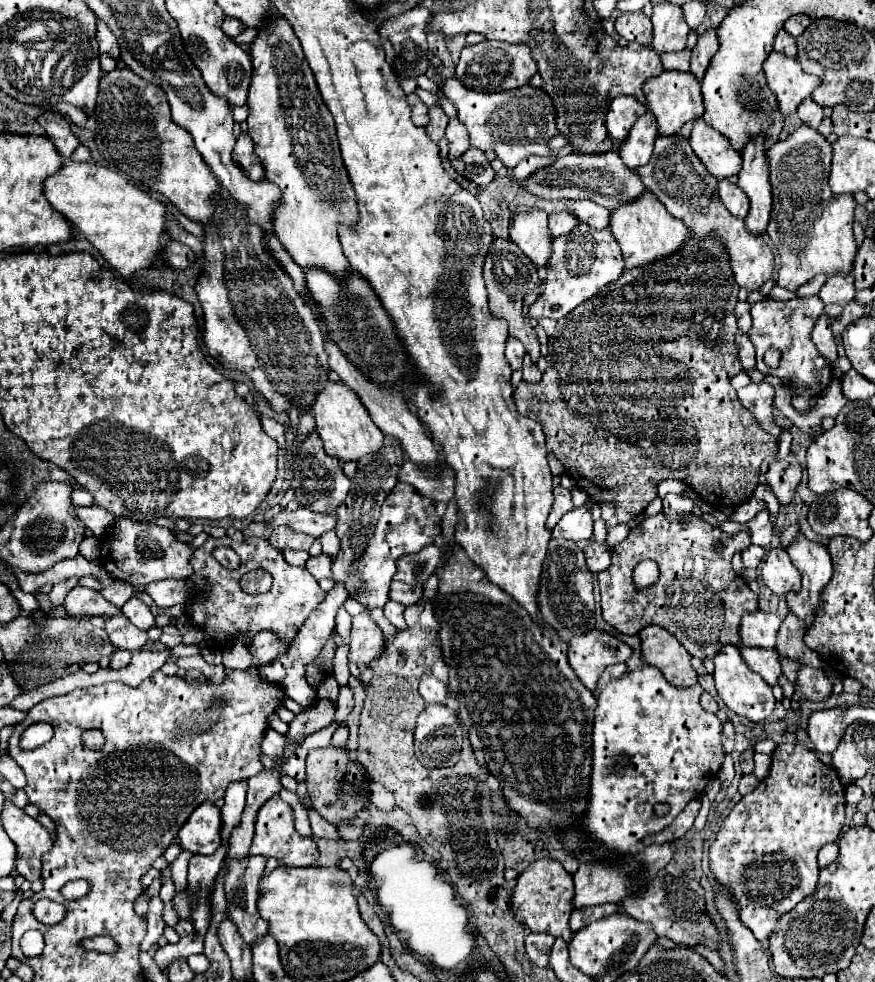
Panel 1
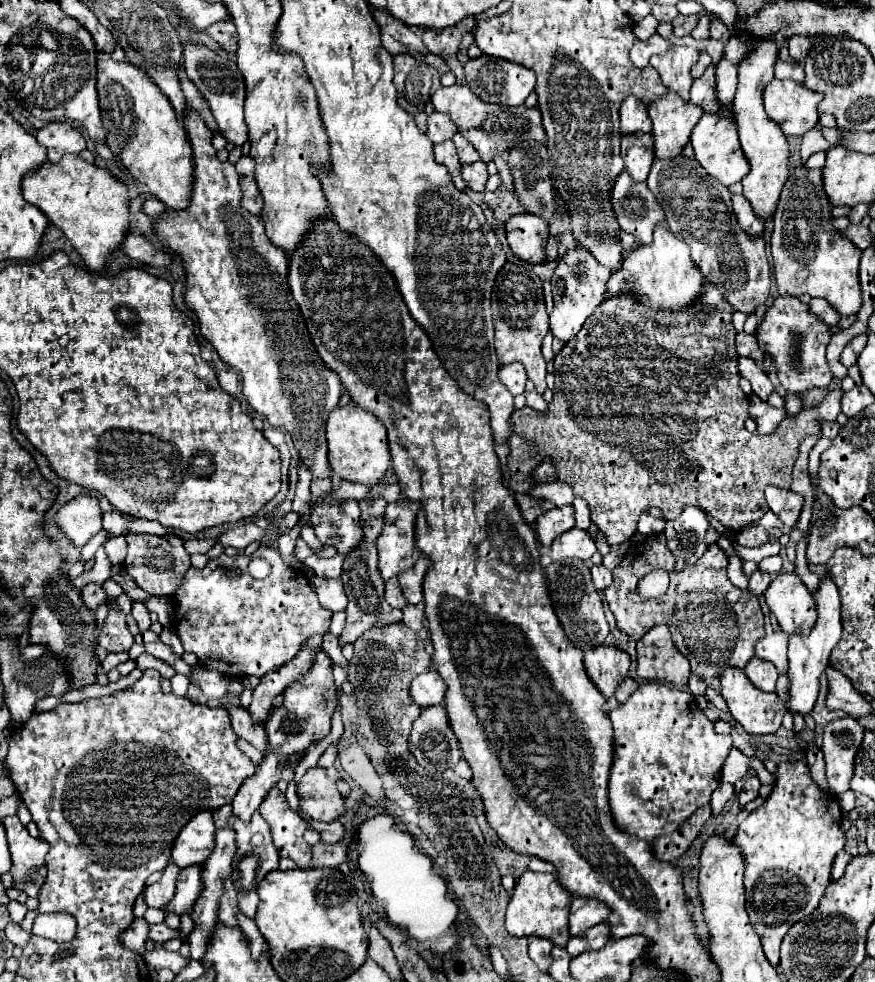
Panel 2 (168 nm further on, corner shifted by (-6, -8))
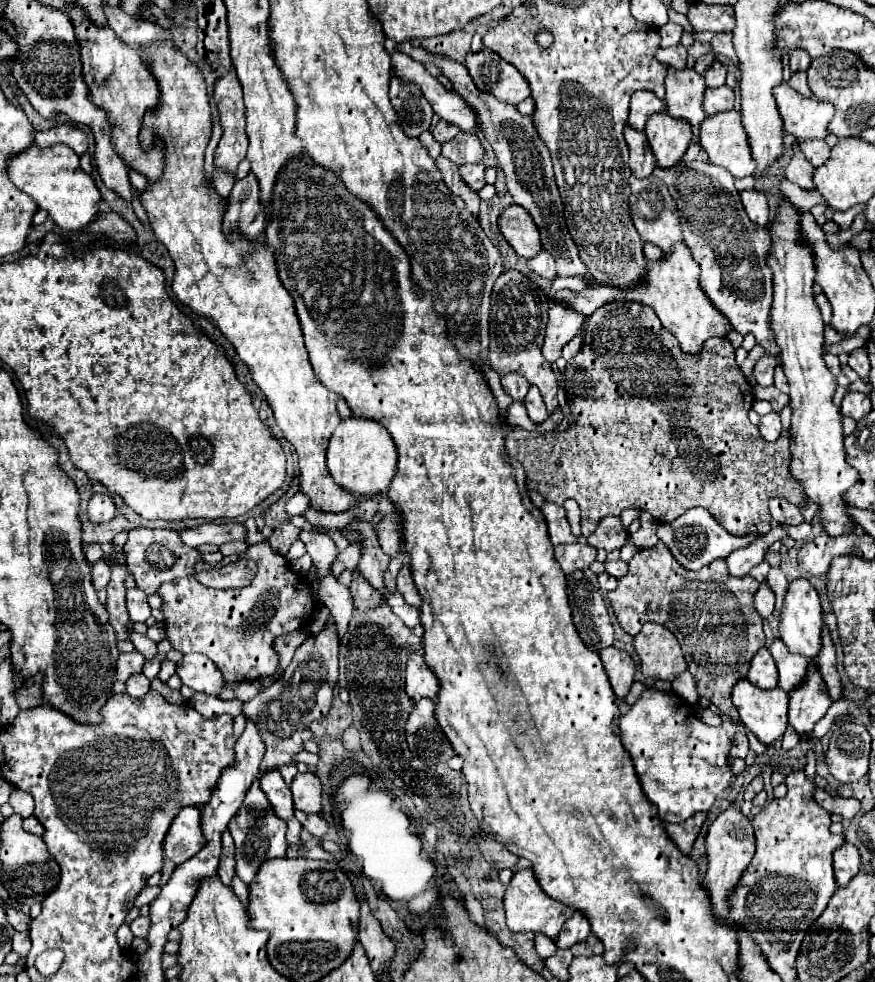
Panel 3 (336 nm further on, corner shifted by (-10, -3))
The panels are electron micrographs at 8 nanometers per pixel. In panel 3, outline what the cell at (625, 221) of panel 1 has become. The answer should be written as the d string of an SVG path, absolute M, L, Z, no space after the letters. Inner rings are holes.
M674 245L672 251L666 253L662 259L648 261L644 277L640 277L638 283L628 287L628 289L610 287L610 285L600 283L596 289L584 289L580 293L570 291L570 289L558 291L556 301L566 299L566 303L576 307L576 311L582 311L586 317L590 317L600 305L612 303L616 299L638 301L638 303L648 305L648 307L654 309L654 313L658 315L662 325L670 333L674 333L674 337L680 341L680 347L686 353L696 353L696 351L700 351L702 343L708 337L724 337L724 335L728 335L732 331L732 325L726 319L726 315L722 315L712 305L708 295L704 295L702 287L698 285L698 273L700 273L700 269L698 269L698 263L692 259L690 249L686 245Z

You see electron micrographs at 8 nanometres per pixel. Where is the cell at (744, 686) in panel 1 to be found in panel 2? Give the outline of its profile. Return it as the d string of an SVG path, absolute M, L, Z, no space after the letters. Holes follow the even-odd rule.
M730 666L730 668L724 668L724 674L722 674L722 680L720 680L720 682L722 682L720 694L722 694L722 698L726 700L732 718L734 718L748 734L754 734L754 736L774 734L774 732L780 728L786 708L784 708L784 704L780 702L780 698L778 698L776 692L768 694L768 692L758 690L758 688L746 678L746 674L744 674L742 670L732 668L732 666Z

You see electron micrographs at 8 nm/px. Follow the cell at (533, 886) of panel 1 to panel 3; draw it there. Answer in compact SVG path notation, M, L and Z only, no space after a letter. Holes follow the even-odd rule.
M522 869L522 871L516 871L512 881L508 883L508 889L506 889L506 895L504 895L504 909L506 909L506 921L508 921L508 927L510 931L514 933L522 933L522 931L532 931L532 933L544 933L548 935L550 939L556 941L564 921L568 917L572 917L572 907L566 907L562 903L558 903L556 899L548 897L536 875L534 875L534 869Z

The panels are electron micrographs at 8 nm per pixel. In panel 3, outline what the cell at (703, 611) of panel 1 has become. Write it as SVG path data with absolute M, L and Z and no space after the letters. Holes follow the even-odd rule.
M658 541L652 549L636 551L628 563L628 573L620 577L618 587L608 593L616 619L626 633L636 635L646 621L654 621L678 635L676 639L682 645L688 671L692 671L698 683L698 695L710 699L738 725L730 759L746 759L750 751L748 737L738 723L730 693L734 683L746 677L750 659L764 647L762 617L754 609L756 587L758 581L750 575L732 577L724 559L716 559L700 571L686 571L672 557L670 549Z

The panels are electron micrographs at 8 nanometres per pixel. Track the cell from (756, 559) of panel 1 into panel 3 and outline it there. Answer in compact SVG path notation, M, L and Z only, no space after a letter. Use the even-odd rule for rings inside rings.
M762 581L760 587L758 587L758 591L756 591L756 595L754 595L754 607L756 607L756 611L758 611L764 619L772 615L772 611L774 611L774 601L776 601L774 591L770 589L768 581Z

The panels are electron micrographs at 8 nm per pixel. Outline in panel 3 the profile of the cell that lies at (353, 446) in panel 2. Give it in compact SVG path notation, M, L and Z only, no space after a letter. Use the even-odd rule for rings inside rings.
M346 417L340 421L340 427L336 427L334 435L330 437L328 451L326 451L326 463L328 471L334 477L338 485L342 485L350 493L380 493L388 489L394 471L396 471L396 447L388 431L374 419L362 419L362 417Z

